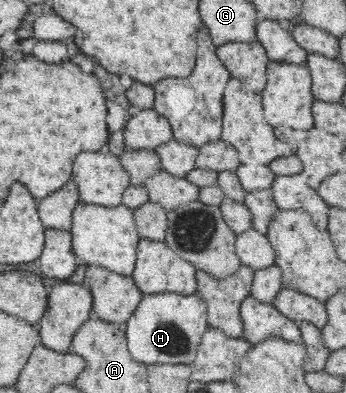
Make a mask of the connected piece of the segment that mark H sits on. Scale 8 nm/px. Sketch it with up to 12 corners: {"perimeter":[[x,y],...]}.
{"perimeter":[[144,294],[124,324],[147,366],[194,362],[210,328],[198,295]]}

